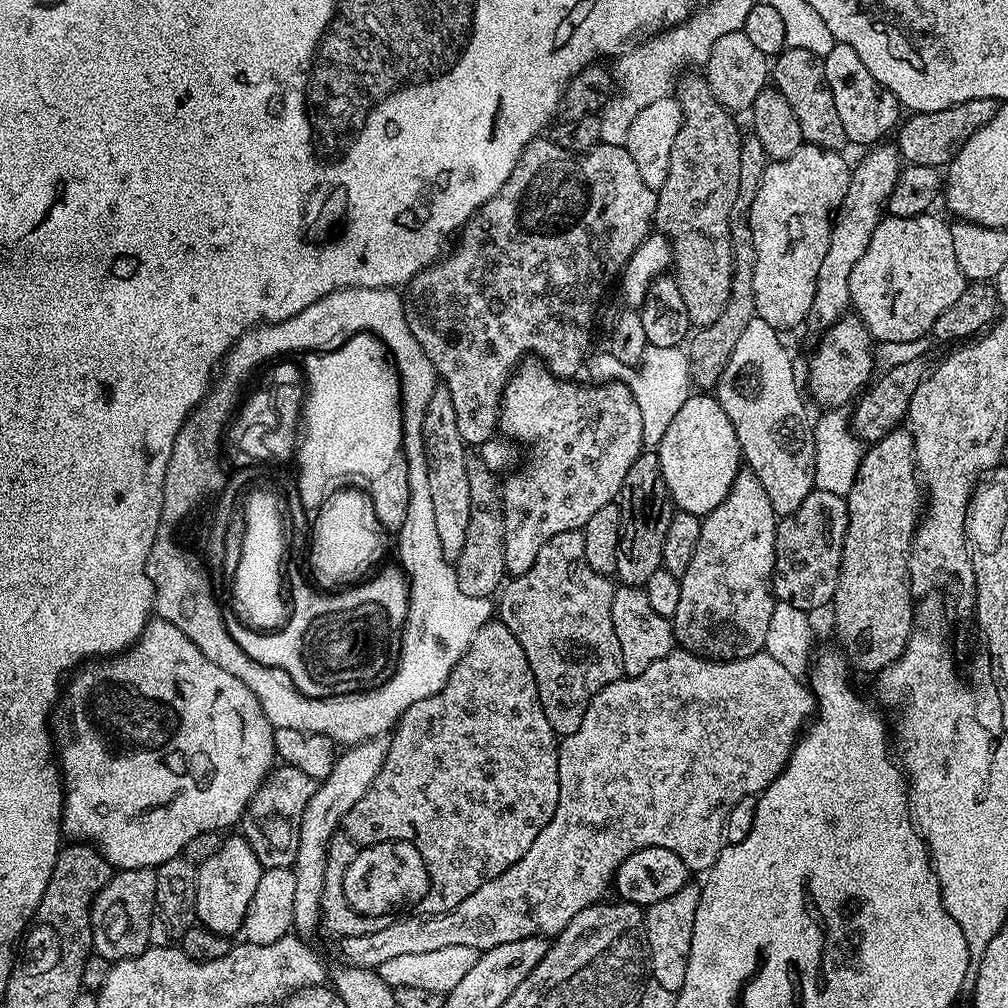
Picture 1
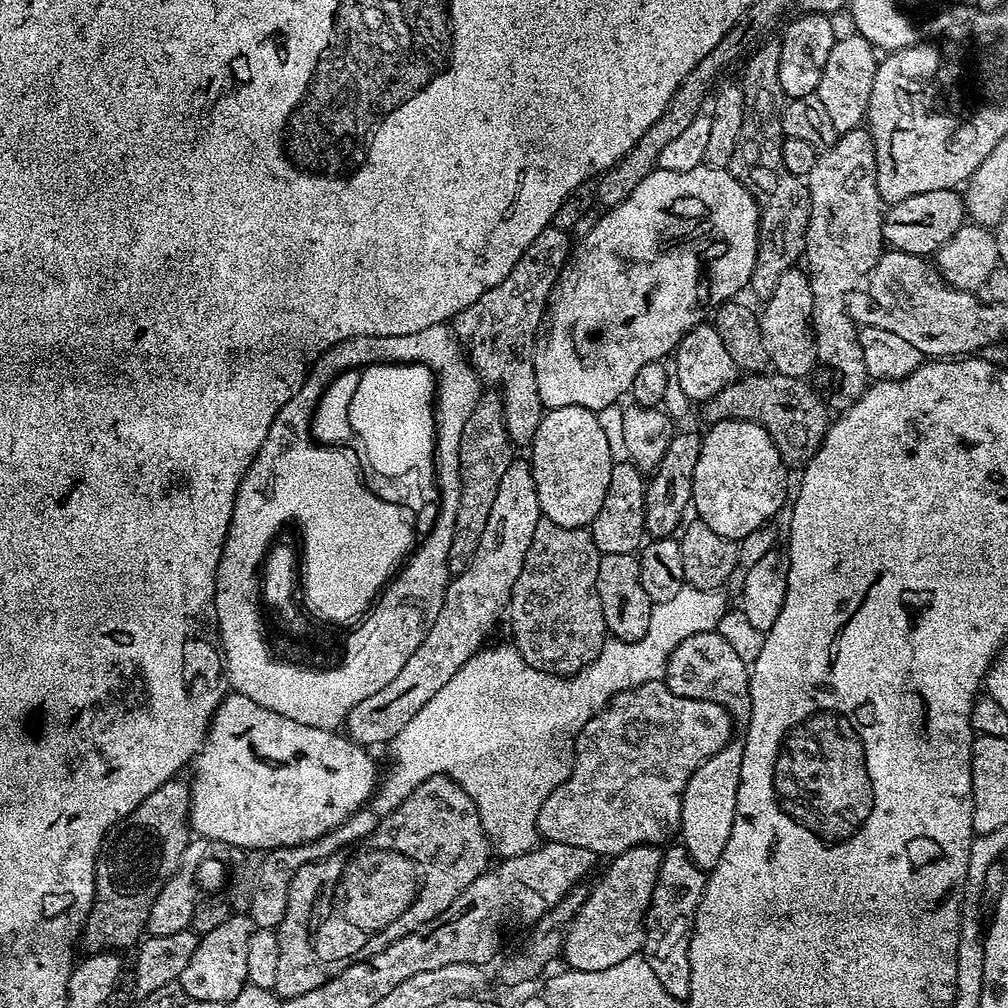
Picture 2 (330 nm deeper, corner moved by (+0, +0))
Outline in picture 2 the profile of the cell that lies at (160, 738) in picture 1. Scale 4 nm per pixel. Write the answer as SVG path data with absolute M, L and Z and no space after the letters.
M233 691L212 713L204 744L190 765L192 784L187 789L191 831L205 841L226 842L245 850L289 848L317 840L371 801L378 787L378 772L376 776L376 764L368 752L367 747L353 744L339 731L290 722L290 718L282 718L282 714L274 714L274 710L266 710L266 706Z

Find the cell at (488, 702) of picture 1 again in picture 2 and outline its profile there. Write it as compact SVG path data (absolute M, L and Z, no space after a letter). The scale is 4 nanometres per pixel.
M448 776L426 778L389 816L377 823L365 840L346 846L324 860L302 866L290 882L286 914L276 932L278 982L276 995L298 998L306 990L318 990L330 978L342 974L349 962L365 960L386 946L406 938L418 926L438 918L474 882L488 871L494 849L480 821L476 803Z

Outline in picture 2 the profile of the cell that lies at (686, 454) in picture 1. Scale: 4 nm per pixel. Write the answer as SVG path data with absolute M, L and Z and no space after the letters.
M727 420L711 425L703 433L698 454L698 466L694 466L694 482L692 483L691 507L696 508L695 515L714 534L722 534L737 542L744 542L747 536L752 536L780 507L784 504L784 491L788 488L786 465L770 434L762 426L754 422Z

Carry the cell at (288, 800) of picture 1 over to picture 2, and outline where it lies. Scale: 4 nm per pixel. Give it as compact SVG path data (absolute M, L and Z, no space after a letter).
M371 807L359 808L346 822L342 822L334 830L322 834L317 840L311 840L298 846L289 848L274 848L265 851L260 857L258 874L254 878L254 894L250 894L250 906L246 915L252 920L256 928L279 929L282 918L286 914L286 898L290 894L290 882L298 870L307 864L315 864L318 860L324 860L330 854L342 850L346 846L356 844L375 830L378 818L372 812Z

